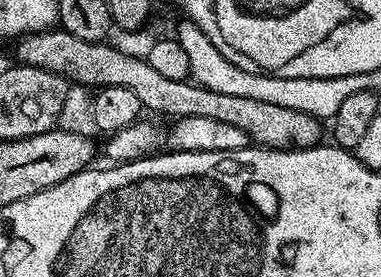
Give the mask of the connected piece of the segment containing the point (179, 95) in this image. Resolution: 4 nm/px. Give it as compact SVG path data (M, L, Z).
M66 31L59 43L52 45L53 73L59 73L66 79L74 77L79 84L93 85L92 87L131 87L131 91L141 97L142 106L146 110L154 109L157 113L166 113L170 119L219 119L219 123L231 123L231 127L239 127L254 144L264 148L314 148L322 140L320 120L300 109L277 107L275 104L242 98L240 95L225 95L223 91L211 91L189 79L167 79L162 72L151 67L148 59L132 57L124 48L112 49L109 43L91 41L76 33Z

